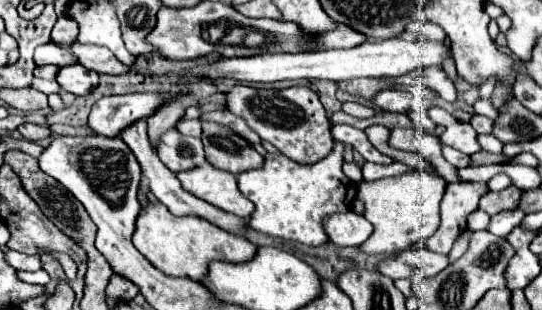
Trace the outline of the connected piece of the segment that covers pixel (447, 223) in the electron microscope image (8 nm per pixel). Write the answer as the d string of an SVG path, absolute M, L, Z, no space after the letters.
M451 183L451 185L447 185L445 197L441 201L441 225L425 241L425 245L435 253L447 255L451 251L455 239L465 231L467 215L477 209L483 193L487 193L485 183Z

